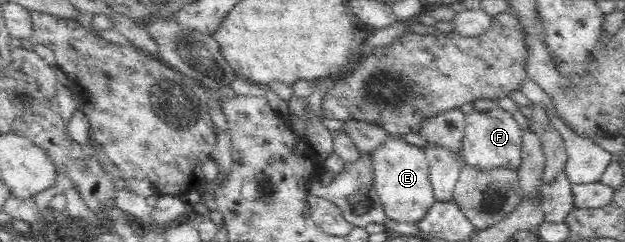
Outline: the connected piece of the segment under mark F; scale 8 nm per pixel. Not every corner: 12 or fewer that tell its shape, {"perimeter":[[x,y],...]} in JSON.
{"perimeter":[[493,100],[466,114],[459,158],[479,170],[519,171],[518,116]]}

